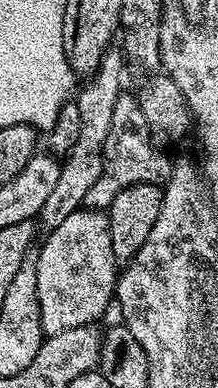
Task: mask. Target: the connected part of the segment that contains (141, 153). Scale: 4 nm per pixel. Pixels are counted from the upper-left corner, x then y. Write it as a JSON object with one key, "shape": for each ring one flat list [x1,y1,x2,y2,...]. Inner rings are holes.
{"shape":[[122,93,114,107,110,133,106,133,103,146,102,177,95,182,93,188,86,193,84,207,88,209,107,209,114,197,129,188,130,185,142,183,164,184,172,175,173,160,162,151,157,151,150,137,152,128,142,114,136,114,136,99,133,95]]}

